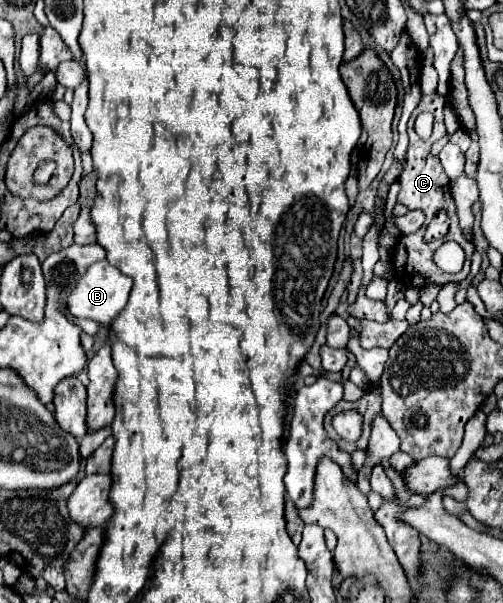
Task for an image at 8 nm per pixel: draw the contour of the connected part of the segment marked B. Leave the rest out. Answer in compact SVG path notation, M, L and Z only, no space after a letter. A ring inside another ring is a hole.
M109 261L93 263L87 269L87 273L73 287L73 291L69 295L69 311L75 317L93 319L93 321L109 327L113 323L113 319L125 309L131 287L133 287L133 281L129 277L121 275L121 271L117 271L117 267L113 267L113 265L109 265Z

